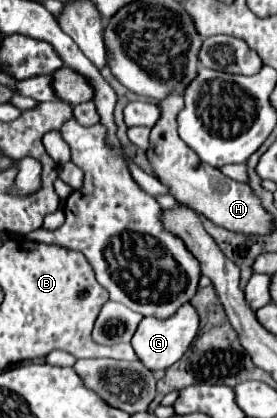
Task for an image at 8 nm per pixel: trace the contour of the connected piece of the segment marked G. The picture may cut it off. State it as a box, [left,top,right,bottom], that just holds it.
[133,304,199,370]

